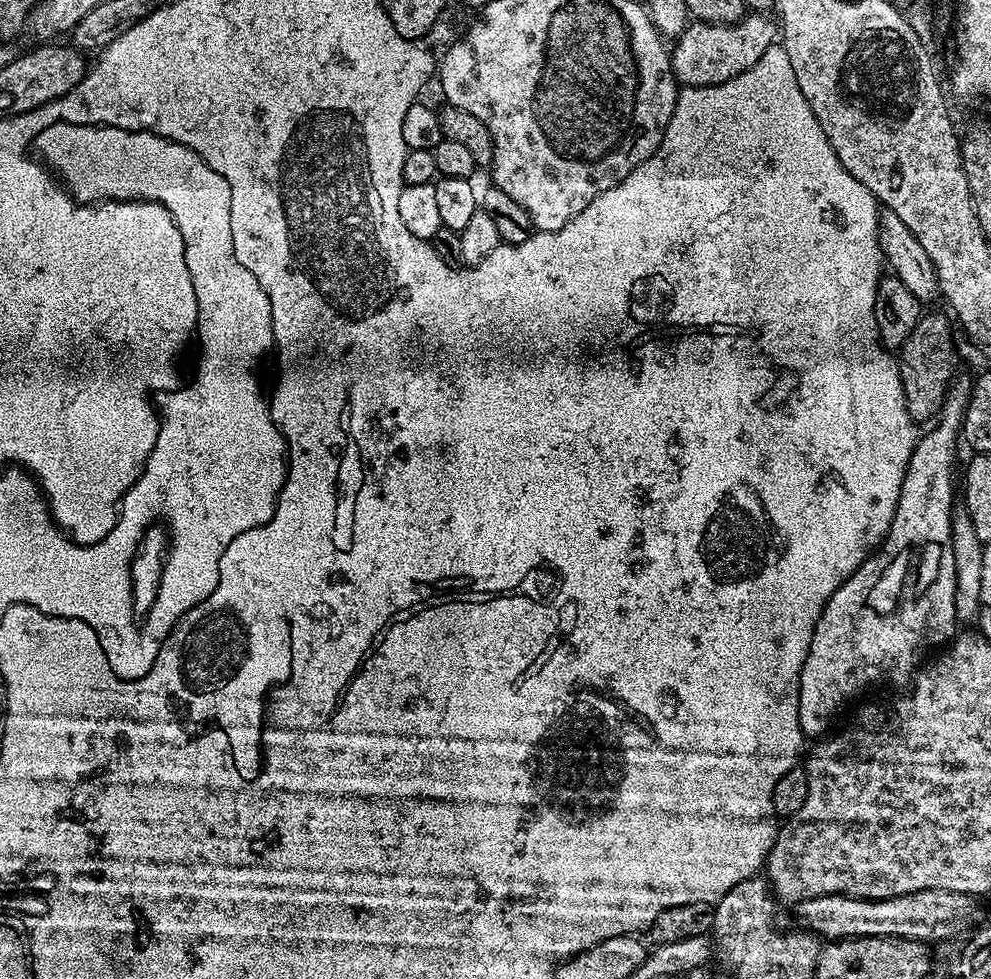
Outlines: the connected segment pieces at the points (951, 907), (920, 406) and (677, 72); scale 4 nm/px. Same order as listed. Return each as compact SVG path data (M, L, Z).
M926 890L889 900L860 900L857 896L819 896L798 905L800 920L807 931L829 940L849 940L855 936L897 936L933 942L948 936L956 919L968 910L969 897L958 892Z
M925 311L914 326L910 338L906 338L906 342L898 350L899 384L904 391L904 401L910 418L917 422L928 419L931 421L933 418L939 417L948 387L958 376L958 372L956 372L956 340L952 337L953 321L950 319L949 313L944 312Z
M748 14L737 24L689 23L681 36L675 37L670 48L672 74L677 85L685 88L705 88L732 80L752 68L778 40L778 28L764 14Z

